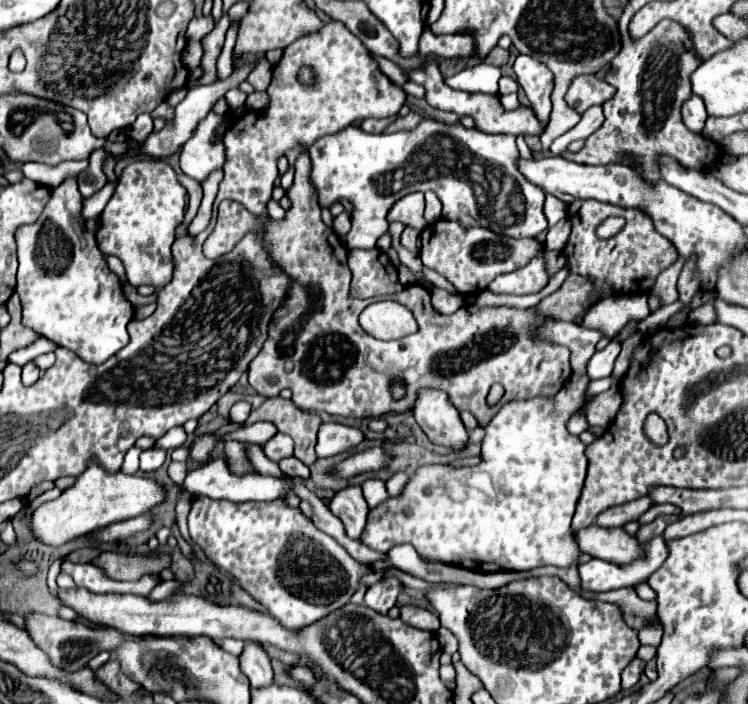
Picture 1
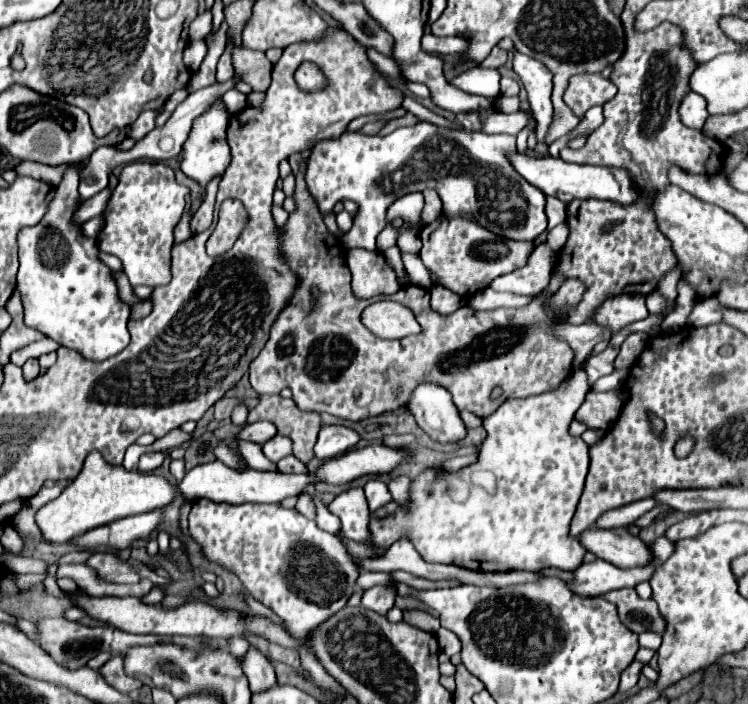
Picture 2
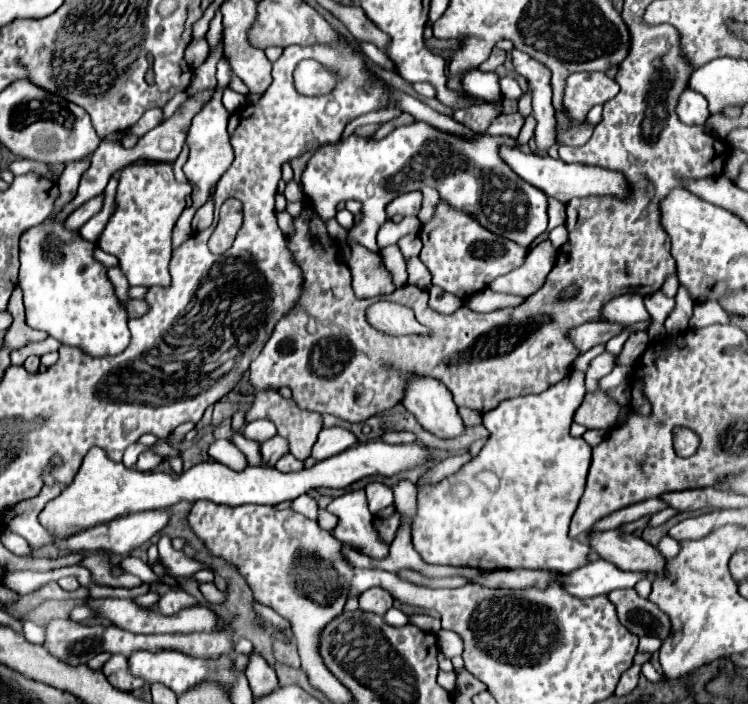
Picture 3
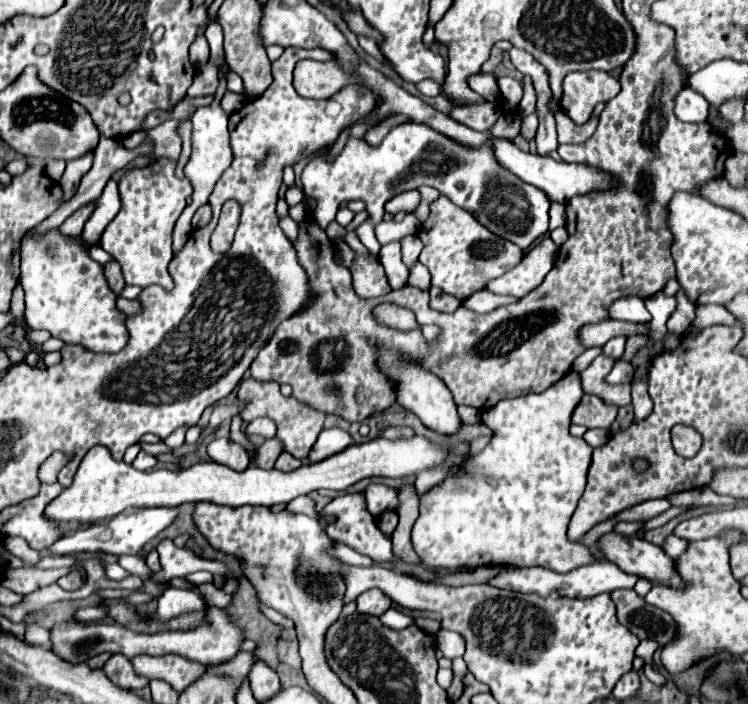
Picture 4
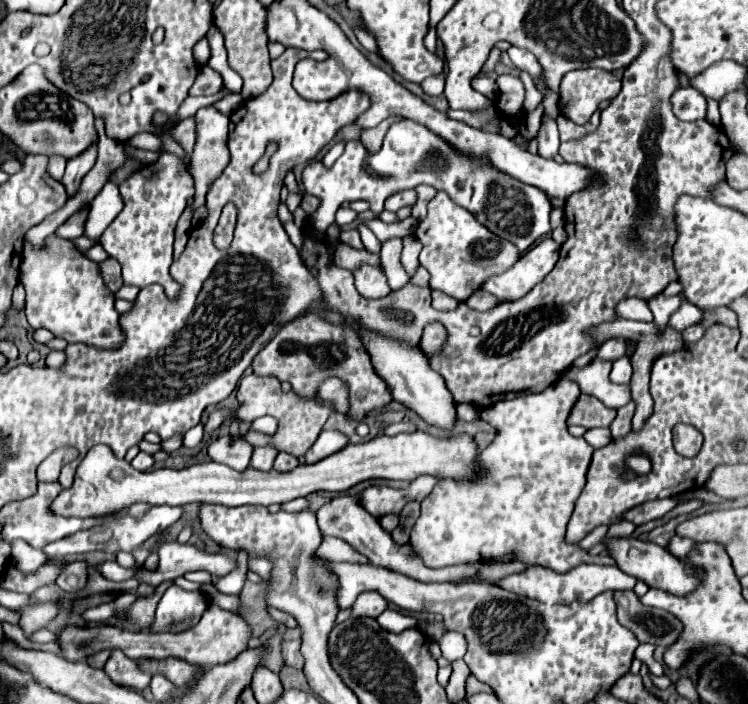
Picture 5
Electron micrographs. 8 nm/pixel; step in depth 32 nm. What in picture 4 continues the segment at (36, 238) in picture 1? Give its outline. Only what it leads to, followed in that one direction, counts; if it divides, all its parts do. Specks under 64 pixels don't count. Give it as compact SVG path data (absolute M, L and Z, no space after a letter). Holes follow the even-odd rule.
M92 152L88 156L76 158L76 160L72 160L72 162L66 164L66 170L64 170L62 178L58 180L58 184L62 186L62 192L64 192L62 202L70 200L76 194L76 188L80 184L80 178L84 176L84 172L88 172L90 166L92 166ZM58 228L46 234L22 238L20 286L26 296L26 324L34 330L48 330L66 344L80 344L90 352L120 352L128 344L126 316L116 308L116 294L110 290L104 268L88 254L80 238L62 234Z

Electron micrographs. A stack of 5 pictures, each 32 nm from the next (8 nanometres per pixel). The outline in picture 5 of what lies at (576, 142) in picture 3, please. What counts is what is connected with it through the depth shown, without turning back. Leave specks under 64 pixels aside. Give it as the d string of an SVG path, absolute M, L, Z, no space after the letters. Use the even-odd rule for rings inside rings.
M597 110L590 120L588 120L588 124L578 125L572 122L572 120L568 120L566 116L560 114L558 118L556 118L560 141L568 142L568 140L582 140L586 134L594 132L594 128L599 126L600 115L601 110Z

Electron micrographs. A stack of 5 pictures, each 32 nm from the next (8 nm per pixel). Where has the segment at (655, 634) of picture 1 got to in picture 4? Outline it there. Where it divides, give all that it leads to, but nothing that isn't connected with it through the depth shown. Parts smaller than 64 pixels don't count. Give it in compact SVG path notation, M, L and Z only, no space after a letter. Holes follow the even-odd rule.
M640 640L640 646L636 648L636 656L644 658L646 664L650 664L656 672L658 672L658 667L653 663L653 654L658 650L658 642L656 640Z

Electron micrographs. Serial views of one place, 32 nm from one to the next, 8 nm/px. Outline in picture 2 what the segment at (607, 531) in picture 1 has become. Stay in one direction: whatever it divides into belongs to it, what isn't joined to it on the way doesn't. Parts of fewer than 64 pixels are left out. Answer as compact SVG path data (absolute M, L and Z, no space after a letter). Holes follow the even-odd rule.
M588 528L580 534L580 544L586 548L586 552L592 552L596 558L602 558L606 562L612 562L618 568L632 568L638 564L646 564L652 554L648 546L632 536L626 528Z

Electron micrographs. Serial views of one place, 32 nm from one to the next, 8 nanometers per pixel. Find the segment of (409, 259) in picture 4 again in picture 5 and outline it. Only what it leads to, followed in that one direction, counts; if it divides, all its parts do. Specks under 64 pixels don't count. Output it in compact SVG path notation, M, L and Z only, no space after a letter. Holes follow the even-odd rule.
M406 236L402 240L404 248L402 248L402 264L406 268L406 272L412 276L412 272L418 268L418 254L422 250L422 244L416 236Z

